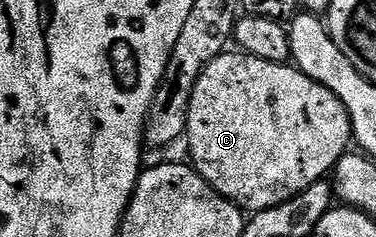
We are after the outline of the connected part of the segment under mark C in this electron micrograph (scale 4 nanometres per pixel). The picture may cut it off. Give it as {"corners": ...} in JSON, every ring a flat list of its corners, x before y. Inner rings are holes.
{"corners":[[227,52,221,54,216,60,212,60,212,64,208,64,208,68,204,68,204,72,200,72,200,80,196,80,196,88,192,88,192,100,188,108,188,124,186,125,184,142,190,145,191,159,189,158,189,161,197,170,198,175,212,189,218,190,228,201,236,203,243,211,257,212,276,208,276,204,284,204,284,200,292,200,292,196,304,192,304,188,323,181,338,165,338,161,351,149,352,135,350,133,350,117,344,104,340,104,338,97,332,92,328,92,328,88,324,88,324,84,304,76,304,72,299,70,297,66,285,62,260,60,251,54]]}

